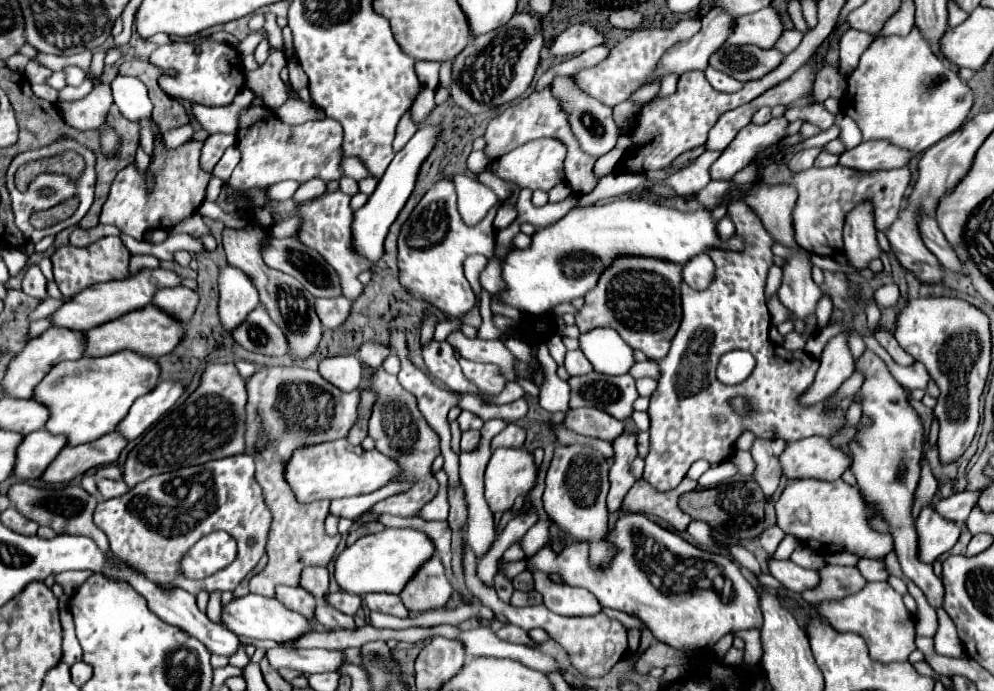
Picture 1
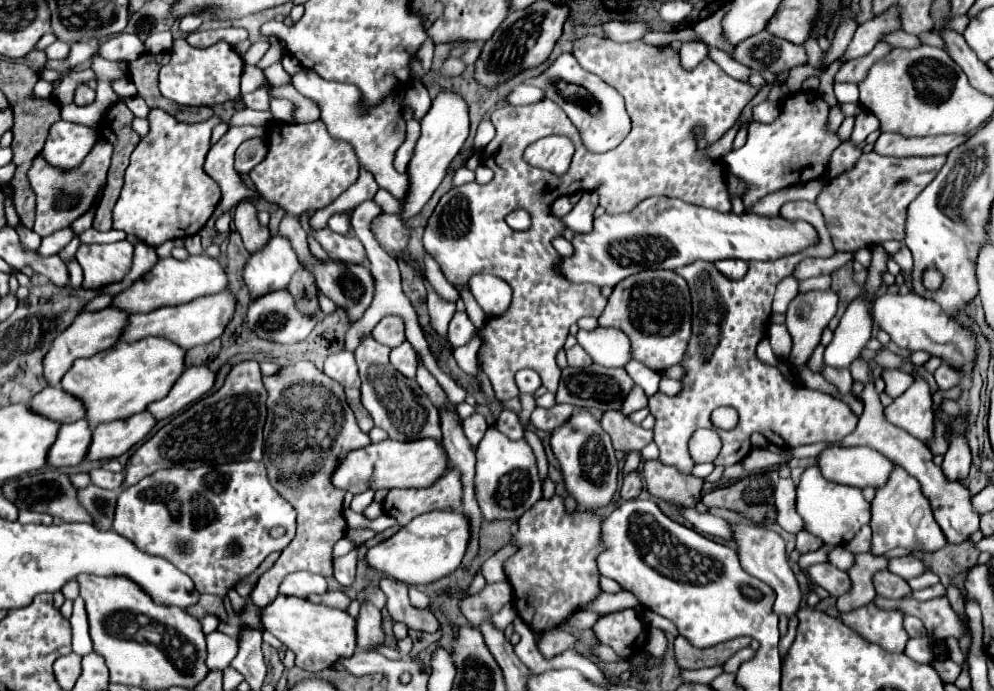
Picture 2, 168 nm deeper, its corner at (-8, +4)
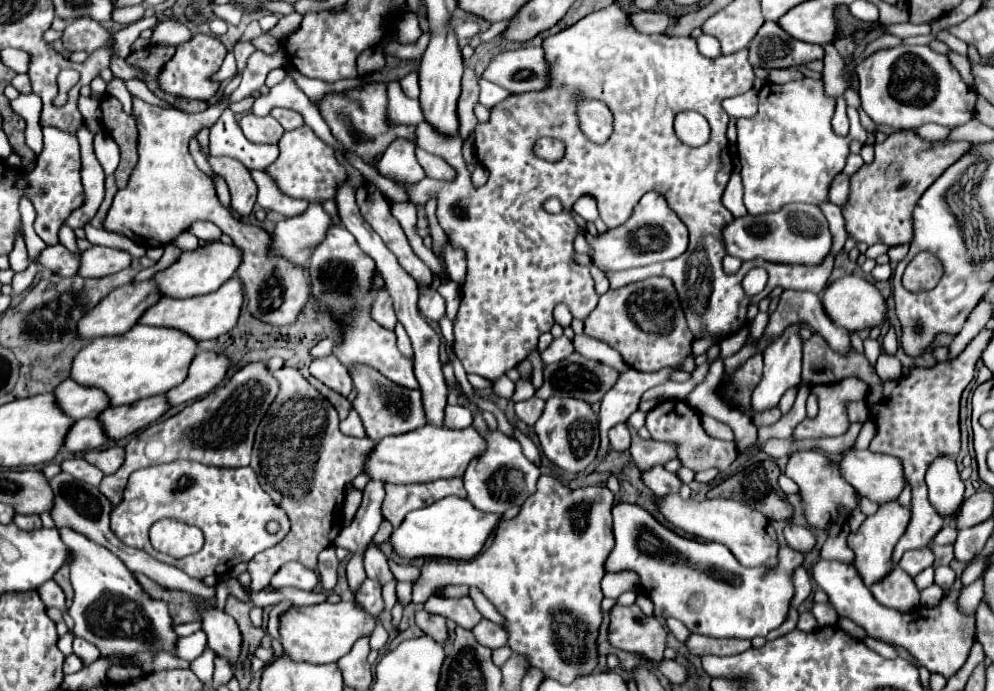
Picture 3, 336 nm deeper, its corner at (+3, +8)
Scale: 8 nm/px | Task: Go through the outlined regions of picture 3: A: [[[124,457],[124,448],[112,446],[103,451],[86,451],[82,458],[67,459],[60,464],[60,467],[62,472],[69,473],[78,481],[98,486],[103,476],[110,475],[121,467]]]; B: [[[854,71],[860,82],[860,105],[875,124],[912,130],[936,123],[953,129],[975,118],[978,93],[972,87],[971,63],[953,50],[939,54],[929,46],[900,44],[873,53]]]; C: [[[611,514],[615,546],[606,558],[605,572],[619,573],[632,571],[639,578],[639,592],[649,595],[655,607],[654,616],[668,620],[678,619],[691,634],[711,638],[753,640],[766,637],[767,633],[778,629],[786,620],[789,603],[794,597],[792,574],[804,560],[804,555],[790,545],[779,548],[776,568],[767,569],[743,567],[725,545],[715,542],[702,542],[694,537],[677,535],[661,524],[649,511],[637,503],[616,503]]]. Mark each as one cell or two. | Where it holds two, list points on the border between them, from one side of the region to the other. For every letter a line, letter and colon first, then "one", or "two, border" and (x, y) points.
A: two, border (83, 456), (93, 465), (104, 475)
B: two, border (947, 54), (946, 57), (949, 62), (971, 86)
C: one

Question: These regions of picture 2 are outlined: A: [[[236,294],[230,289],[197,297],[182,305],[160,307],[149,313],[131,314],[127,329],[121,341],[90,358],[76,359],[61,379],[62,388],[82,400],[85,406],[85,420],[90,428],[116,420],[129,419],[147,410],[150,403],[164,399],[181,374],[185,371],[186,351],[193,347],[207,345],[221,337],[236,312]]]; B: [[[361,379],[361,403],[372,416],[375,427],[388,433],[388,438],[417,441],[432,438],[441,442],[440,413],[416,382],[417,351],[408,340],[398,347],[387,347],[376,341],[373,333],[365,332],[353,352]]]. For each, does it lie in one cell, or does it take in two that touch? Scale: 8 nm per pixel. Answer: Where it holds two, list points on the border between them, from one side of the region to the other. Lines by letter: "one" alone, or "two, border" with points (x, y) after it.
A: two, border (121, 340), (136, 340), (150, 335), (165, 336), (185, 351)
B: two, border (391, 348), (388, 356), (391, 366), (405, 376), (414, 379)

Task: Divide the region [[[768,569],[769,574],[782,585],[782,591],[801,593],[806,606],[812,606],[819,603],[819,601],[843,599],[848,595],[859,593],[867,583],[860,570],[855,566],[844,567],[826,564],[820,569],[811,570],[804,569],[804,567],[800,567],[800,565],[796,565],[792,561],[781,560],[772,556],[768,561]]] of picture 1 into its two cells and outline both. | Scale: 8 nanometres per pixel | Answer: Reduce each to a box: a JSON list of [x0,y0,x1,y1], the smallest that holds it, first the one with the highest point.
[[768,556,819,594],[801,564,867,606]]

